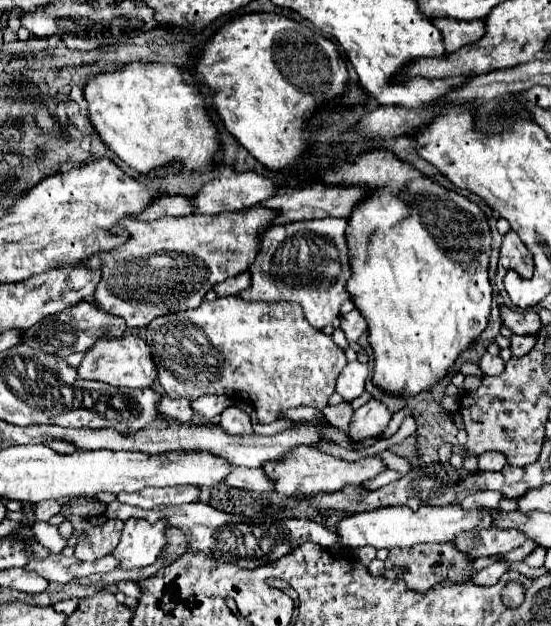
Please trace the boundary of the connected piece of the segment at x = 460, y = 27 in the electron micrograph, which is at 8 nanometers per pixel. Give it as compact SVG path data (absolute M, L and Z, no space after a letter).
M433 19L433 25L443 35L445 53L453 53L463 45L475 43L485 33L485 23L481 19L473 19L469 23L457 23L455 19Z

